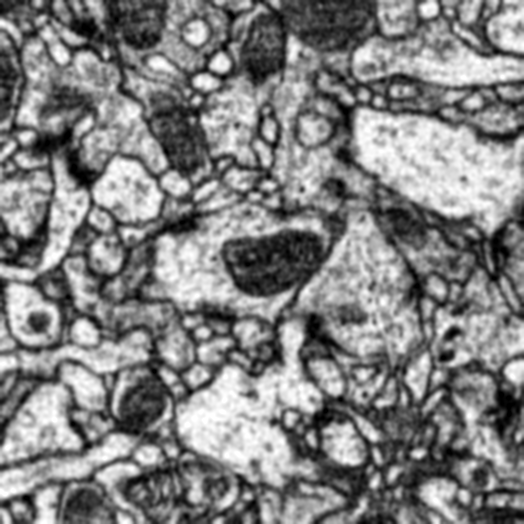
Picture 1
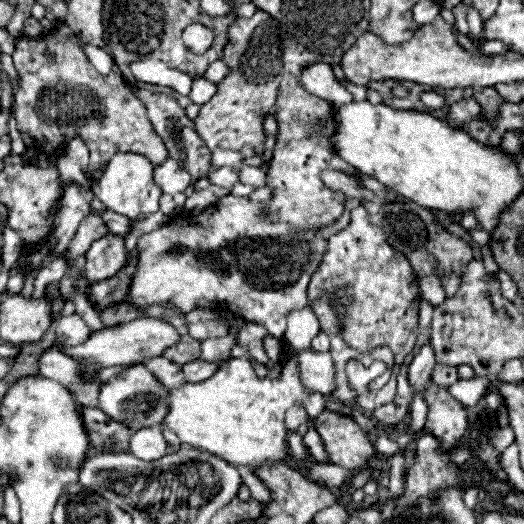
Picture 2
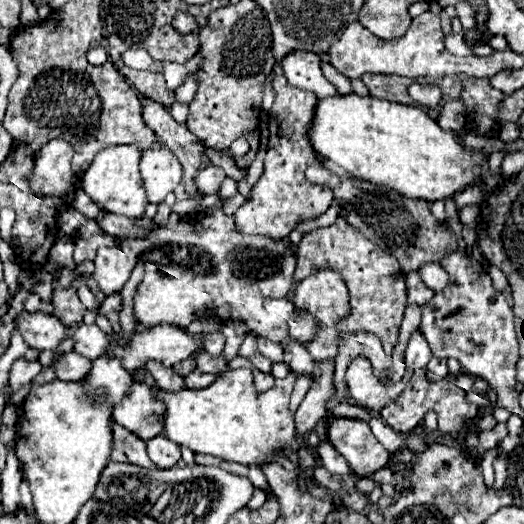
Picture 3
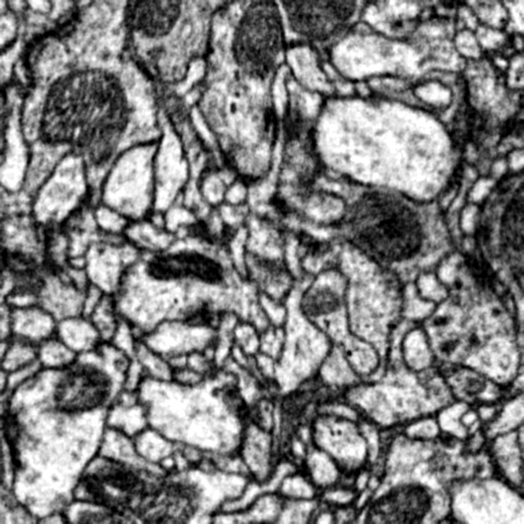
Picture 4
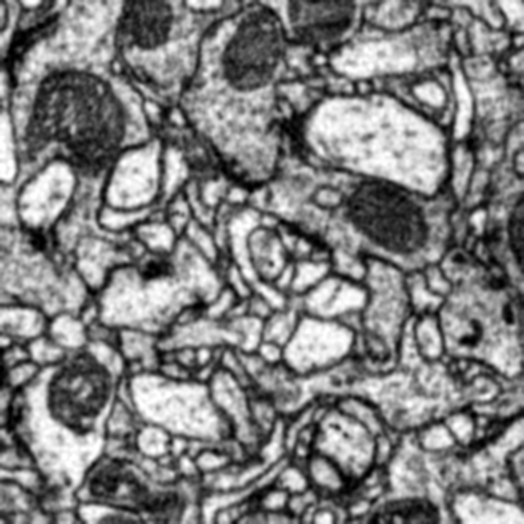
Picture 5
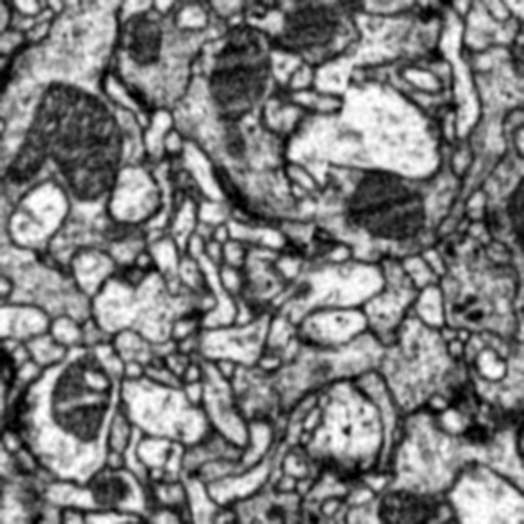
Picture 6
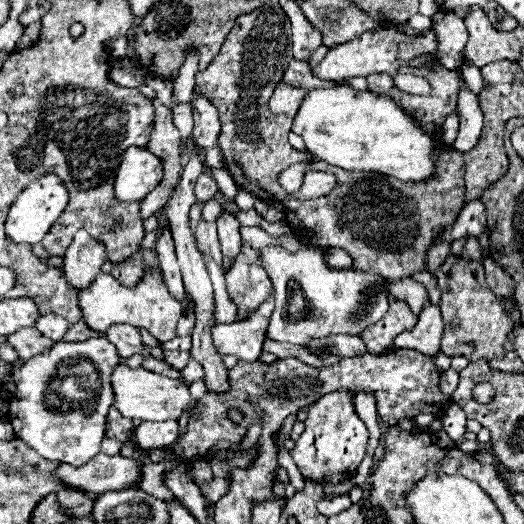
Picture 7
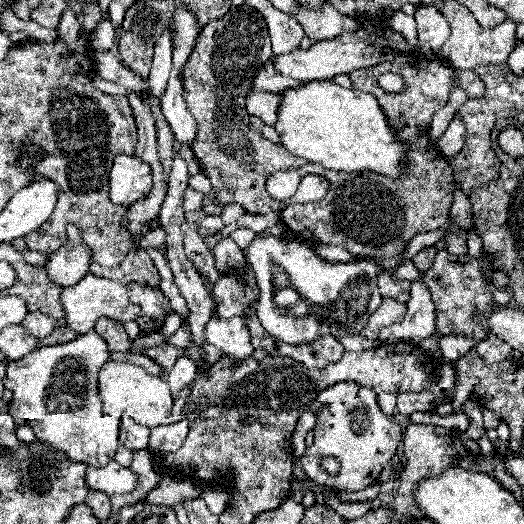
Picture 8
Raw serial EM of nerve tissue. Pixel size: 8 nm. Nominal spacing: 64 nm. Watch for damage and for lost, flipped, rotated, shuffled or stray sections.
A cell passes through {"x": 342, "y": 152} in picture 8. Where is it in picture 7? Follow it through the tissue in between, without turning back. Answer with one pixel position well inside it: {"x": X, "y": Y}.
{"x": 355, "y": 130}

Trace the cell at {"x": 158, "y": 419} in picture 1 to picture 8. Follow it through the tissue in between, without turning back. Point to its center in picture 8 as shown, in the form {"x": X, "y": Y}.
{"x": 133, "y": 436}

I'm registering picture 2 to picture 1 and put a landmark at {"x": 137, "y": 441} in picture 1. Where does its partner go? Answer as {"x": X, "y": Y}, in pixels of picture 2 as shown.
{"x": 135, "y": 436}

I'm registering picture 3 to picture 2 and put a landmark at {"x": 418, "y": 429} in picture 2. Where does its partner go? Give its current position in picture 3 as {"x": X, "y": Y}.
{"x": 430, "y": 432}

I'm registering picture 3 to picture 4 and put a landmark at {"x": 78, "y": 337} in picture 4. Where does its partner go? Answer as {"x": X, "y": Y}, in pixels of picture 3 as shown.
{"x": 84, "y": 343}

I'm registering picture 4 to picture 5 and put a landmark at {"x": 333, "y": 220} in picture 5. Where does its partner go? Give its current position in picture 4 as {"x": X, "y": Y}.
{"x": 330, "y": 229}

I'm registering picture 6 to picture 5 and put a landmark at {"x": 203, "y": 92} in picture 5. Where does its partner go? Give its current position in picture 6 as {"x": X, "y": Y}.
{"x": 197, "y": 113}

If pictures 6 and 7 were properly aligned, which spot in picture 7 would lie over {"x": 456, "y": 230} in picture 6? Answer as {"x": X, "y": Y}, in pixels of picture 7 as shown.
{"x": 456, "y": 250}

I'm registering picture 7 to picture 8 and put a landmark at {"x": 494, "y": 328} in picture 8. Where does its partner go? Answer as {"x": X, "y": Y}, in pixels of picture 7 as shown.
{"x": 501, "y": 340}

